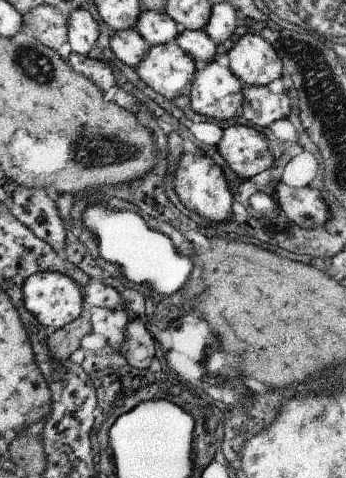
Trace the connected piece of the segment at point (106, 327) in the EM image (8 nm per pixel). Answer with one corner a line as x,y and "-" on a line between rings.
91,307
89,309
91,313
91,331
93,333
99,333
107,339
107,345
119,353
121,347
123,347
123,341
125,341
125,333
127,333
127,315
125,311
117,309
117,311
109,311
109,309
97,309
97,307

